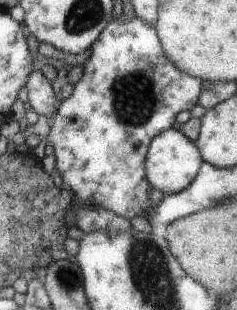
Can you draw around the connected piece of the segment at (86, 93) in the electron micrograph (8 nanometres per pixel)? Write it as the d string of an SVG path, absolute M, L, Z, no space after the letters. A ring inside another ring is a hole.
M112 17L89 51L82 76L73 85L73 92L59 102L49 133L44 137L53 146L55 168L71 191L70 207L61 213L70 234L77 233L75 215L71 210L77 204L97 206L128 221L145 215L149 204L148 191L152 189L144 165L148 144L155 135L174 123L176 113L194 107L202 81L174 66L161 48L155 27L136 17Z

